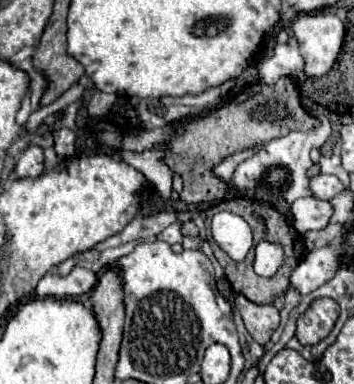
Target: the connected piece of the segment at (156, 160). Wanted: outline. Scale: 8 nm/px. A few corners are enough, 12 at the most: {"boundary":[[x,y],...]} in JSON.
{"boundary":[[164,144],[142,154],[120,152],[142,172],[164,200],[172,192],[172,172],[162,162]]}

